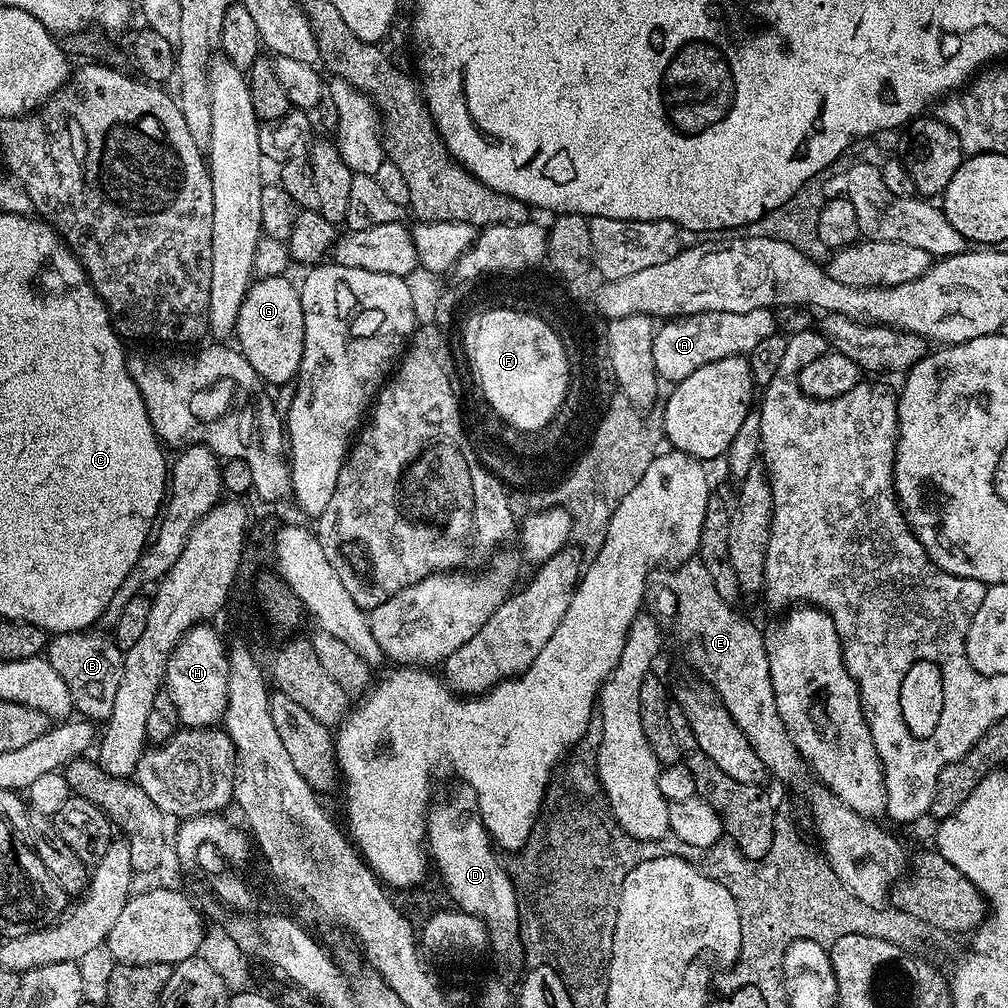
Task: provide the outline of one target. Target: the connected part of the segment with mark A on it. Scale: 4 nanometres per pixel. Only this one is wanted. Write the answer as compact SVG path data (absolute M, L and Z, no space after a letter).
M769 309L746 310L742 314L733 312L703 312L693 316L677 316L661 323L656 328L654 338L654 366L661 381L675 382L694 374L698 366L706 366L706 362L718 362L718 358L730 358L731 356L743 356L752 354L759 344L764 344L772 335L777 335L775 315Z

